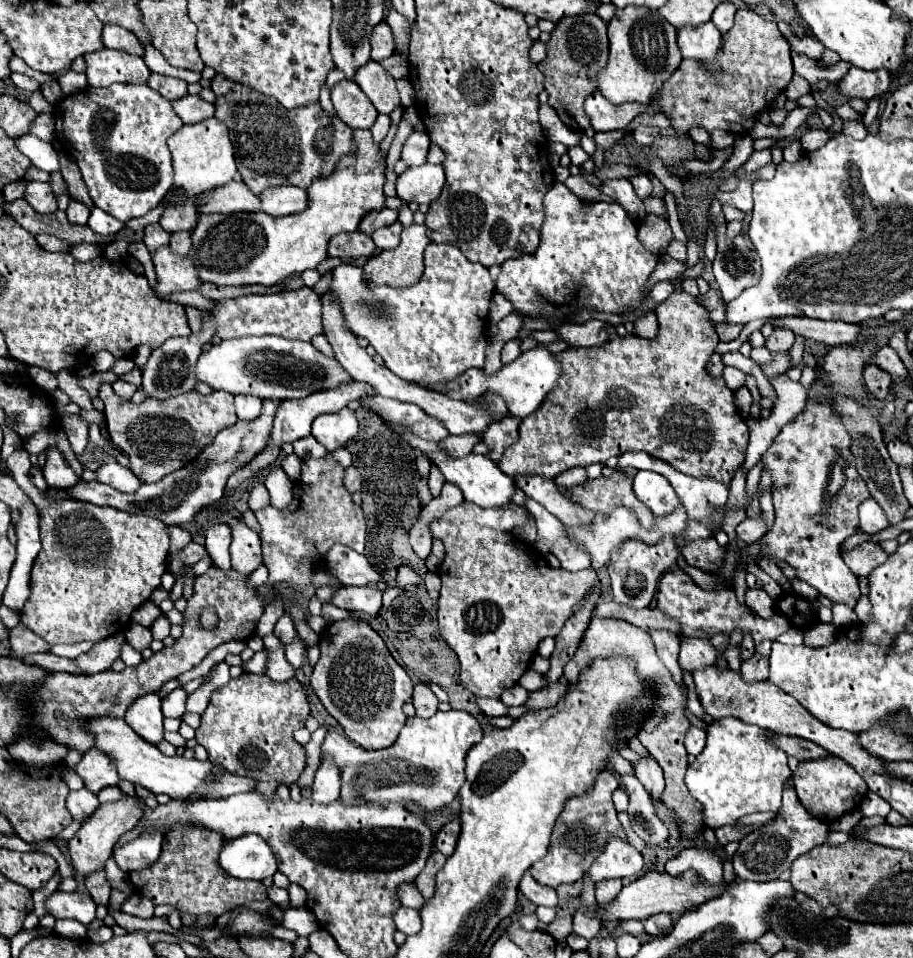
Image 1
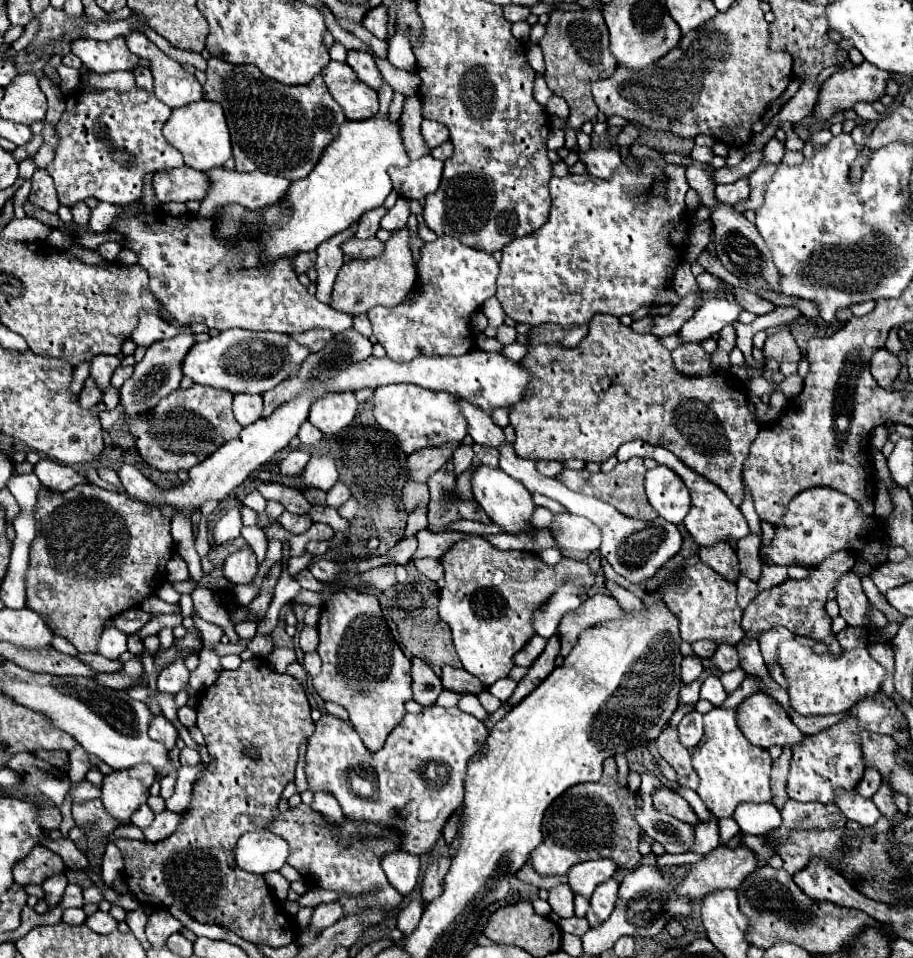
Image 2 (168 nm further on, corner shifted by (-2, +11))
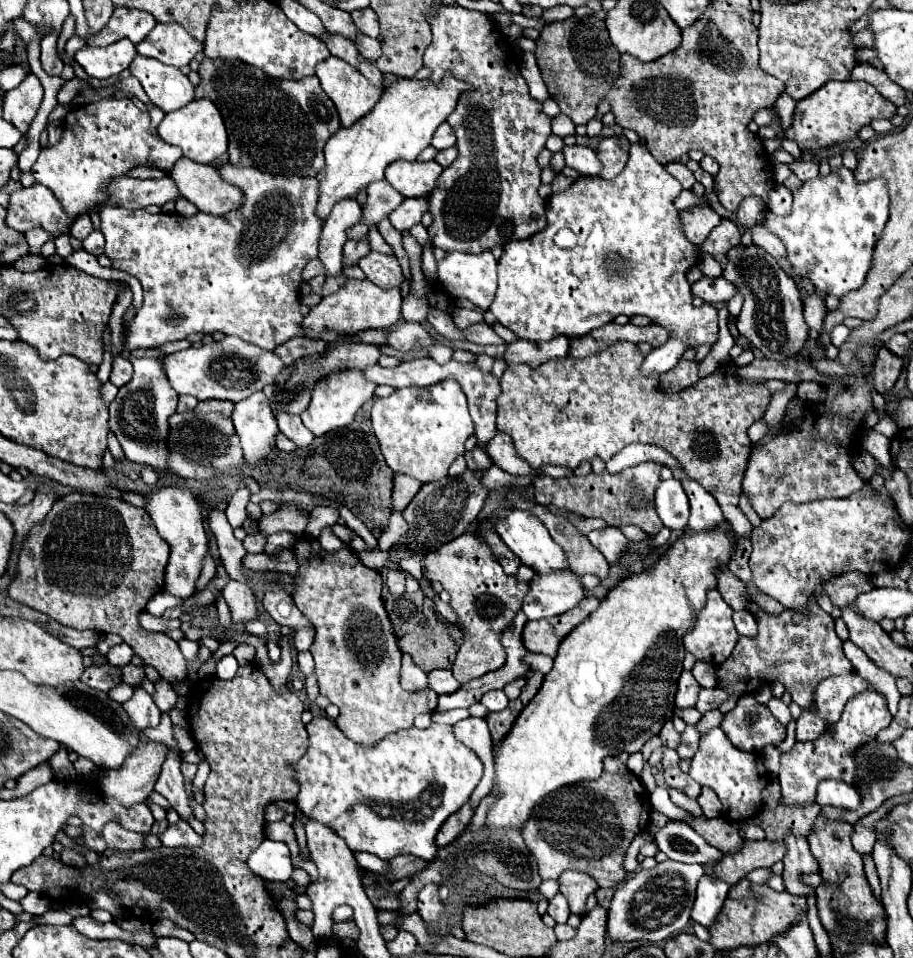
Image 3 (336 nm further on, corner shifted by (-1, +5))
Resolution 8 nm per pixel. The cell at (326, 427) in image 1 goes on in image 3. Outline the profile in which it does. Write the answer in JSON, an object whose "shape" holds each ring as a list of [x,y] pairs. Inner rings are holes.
{"shape":[[[343,369],[337,373],[329,373],[329,375],[325,375],[325,379],[315,381],[315,385],[311,389],[309,407],[301,413],[301,421],[317,437],[325,435],[327,431],[345,427],[353,421],[359,407],[373,397],[375,389],[377,389],[377,385],[371,383],[369,379],[365,379],[365,373],[361,369]]]}

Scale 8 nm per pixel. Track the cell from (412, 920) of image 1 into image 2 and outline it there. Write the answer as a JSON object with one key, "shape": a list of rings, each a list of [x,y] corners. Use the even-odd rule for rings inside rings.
{"shape":[[[408,899],[402,909],[398,911],[398,917],[396,917],[396,927],[408,935],[412,933],[416,927],[418,927],[418,921],[422,917],[422,901],[416,901],[416,899]]]}

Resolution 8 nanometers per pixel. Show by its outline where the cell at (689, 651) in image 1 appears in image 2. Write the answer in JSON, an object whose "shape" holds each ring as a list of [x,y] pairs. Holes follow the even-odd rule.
{"shape":[[[688,655],[682,661],[682,681],[684,683],[692,683],[694,679],[698,679],[702,675],[704,667],[702,667],[702,659],[698,655]]]}

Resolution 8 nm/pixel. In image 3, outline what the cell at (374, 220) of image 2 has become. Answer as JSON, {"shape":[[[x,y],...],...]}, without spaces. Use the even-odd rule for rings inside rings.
{"shape":[[[367,239],[363,241],[347,241],[343,247],[343,267],[353,267],[357,261],[369,253]]]}

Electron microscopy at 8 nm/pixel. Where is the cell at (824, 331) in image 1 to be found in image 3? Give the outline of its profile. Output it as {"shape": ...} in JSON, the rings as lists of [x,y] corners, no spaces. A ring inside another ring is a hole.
{"shape":[[[701,277],[691,285],[691,293],[705,303],[727,303],[735,295],[735,285],[723,277]]]}

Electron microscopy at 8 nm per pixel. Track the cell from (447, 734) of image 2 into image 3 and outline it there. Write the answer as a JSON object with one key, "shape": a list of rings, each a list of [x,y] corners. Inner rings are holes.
{"shape":[[[313,717],[305,729],[309,735],[307,751],[293,765],[295,779],[299,783],[299,793],[295,799],[297,809],[301,809],[301,813],[309,819],[333,829],[345,839],[351,851],[367,851],[381,859],[393,859],[395,855],[415,855],[425,861],[435,859],[435,835],[439,827],[451,813],[467,803],[483,775],[483,763],[469,747],[455,739],[453,729],[437,723],[423,731],[411,727],[387,735],[373,747],[353,743],[327,717]],[[373,805],[381,805],[387,813],[377,813]]]}

